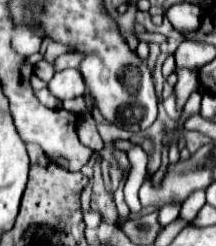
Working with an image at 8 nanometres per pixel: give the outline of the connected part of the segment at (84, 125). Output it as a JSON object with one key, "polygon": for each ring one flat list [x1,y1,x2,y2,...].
{"polygon":[[86,115,78,121,78,137,80,137,82,145,90,147,96,153,104,149,104,141,100,139,100,135,96,131,96,121,92,119,92,115]]}

